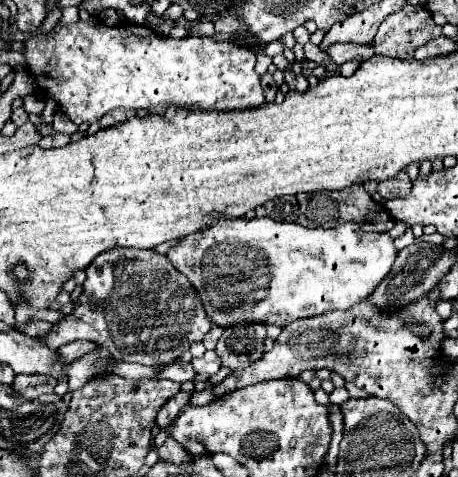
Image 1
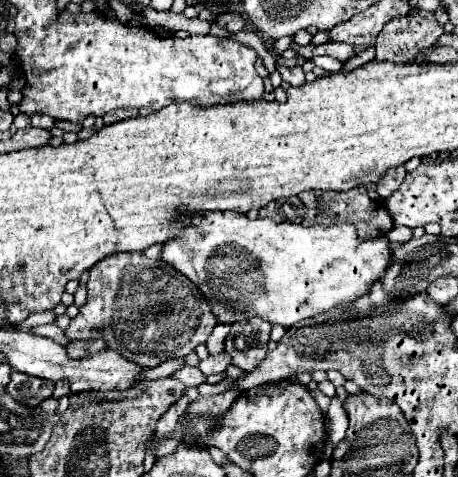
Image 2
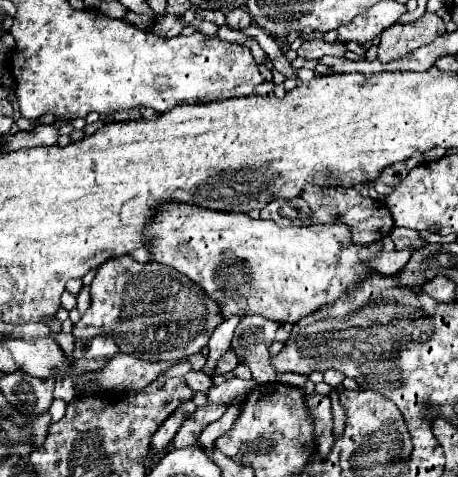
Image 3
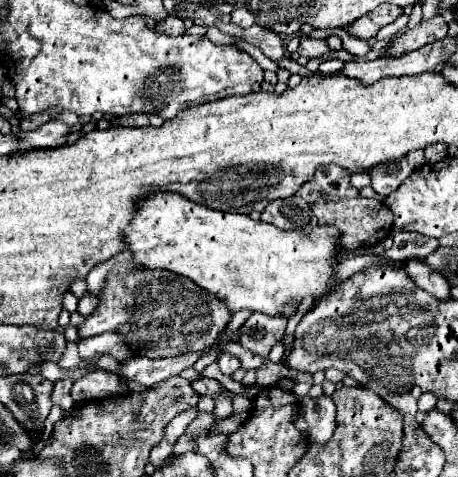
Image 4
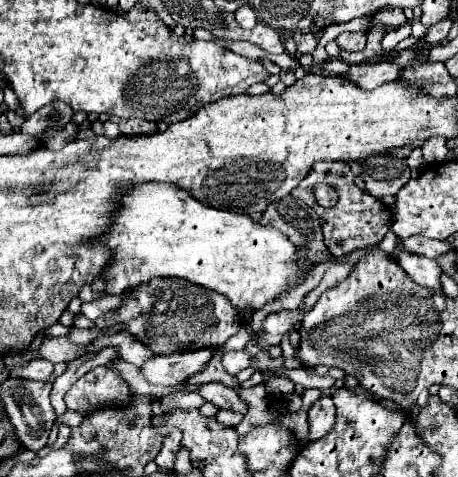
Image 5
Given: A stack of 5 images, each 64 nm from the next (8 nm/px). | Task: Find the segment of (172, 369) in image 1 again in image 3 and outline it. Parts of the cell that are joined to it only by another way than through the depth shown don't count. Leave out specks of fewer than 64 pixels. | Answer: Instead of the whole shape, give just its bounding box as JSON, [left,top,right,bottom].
[186,372,214,394]

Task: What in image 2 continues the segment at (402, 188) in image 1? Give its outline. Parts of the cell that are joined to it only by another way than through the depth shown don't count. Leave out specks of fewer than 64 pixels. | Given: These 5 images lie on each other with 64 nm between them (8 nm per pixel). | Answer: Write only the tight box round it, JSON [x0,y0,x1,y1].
[376,166,406,198]

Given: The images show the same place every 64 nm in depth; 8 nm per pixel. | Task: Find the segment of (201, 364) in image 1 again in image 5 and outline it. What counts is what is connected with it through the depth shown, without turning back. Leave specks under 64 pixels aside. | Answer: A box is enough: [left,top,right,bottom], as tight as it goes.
[222,350,250,376]

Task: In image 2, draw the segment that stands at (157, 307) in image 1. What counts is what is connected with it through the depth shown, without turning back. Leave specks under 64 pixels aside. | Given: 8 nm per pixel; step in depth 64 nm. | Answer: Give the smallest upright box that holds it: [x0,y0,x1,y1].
[66,252,216,368]

